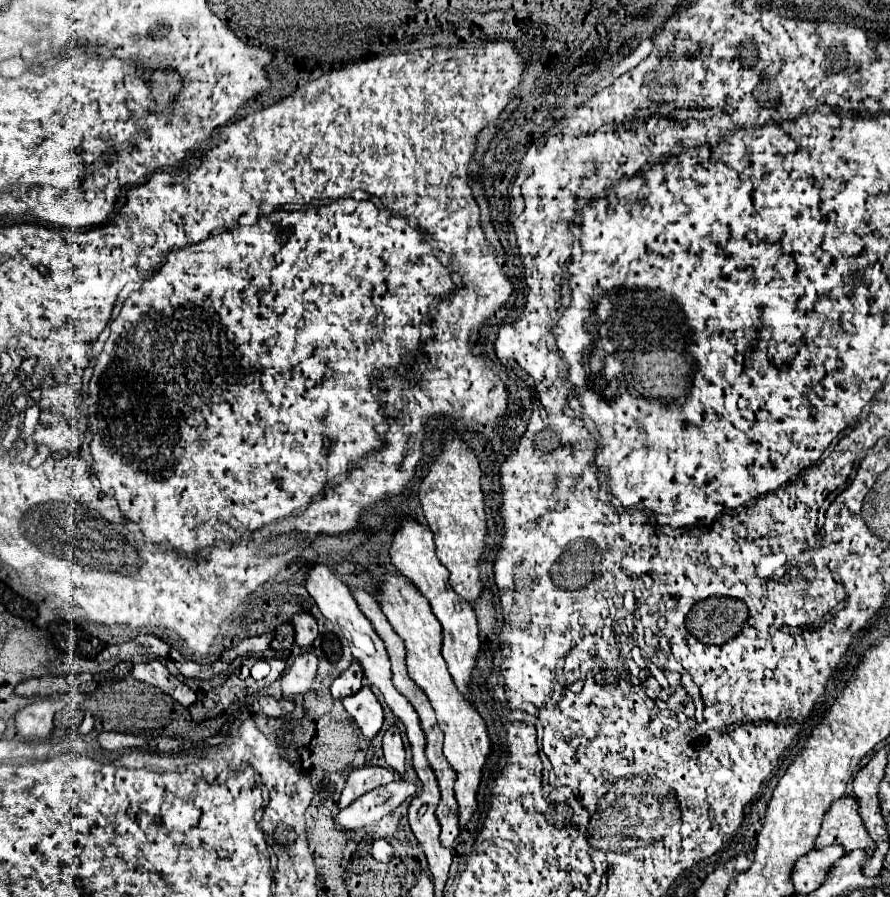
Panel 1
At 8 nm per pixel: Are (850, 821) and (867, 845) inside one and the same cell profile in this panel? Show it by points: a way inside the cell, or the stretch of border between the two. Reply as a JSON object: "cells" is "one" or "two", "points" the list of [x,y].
{"cells":"one","points":[[864,839]]}

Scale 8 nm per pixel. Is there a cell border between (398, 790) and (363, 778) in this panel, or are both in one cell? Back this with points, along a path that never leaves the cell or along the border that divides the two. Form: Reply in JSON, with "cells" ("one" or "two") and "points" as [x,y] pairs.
{"cells":"two","points":[[341,810],[359,799],[361,795],[396,781],[397,777]]}

